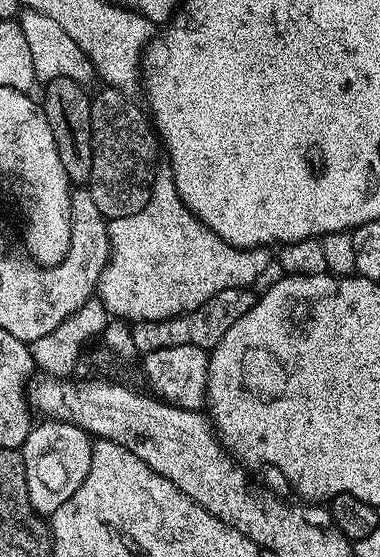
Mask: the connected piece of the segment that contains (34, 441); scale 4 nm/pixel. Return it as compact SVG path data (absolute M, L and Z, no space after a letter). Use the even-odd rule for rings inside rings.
M41 420L30 430L20 449L27 472L27 492L31 496L31 508L42 516L51 516L59 504L67 504L75 496L75 488L89 476L93 442L90 435L71 422Z

